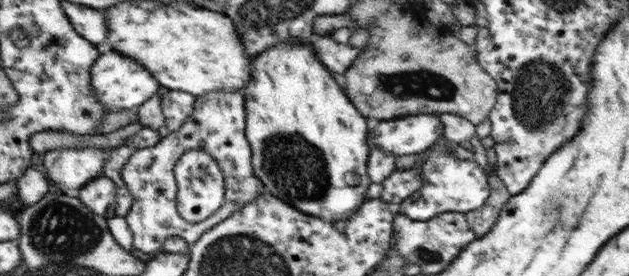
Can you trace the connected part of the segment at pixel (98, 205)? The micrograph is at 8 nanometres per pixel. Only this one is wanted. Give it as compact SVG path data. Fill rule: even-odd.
M106 175L94 178L78 196L94 213L112 219L119 215L119 184Z

